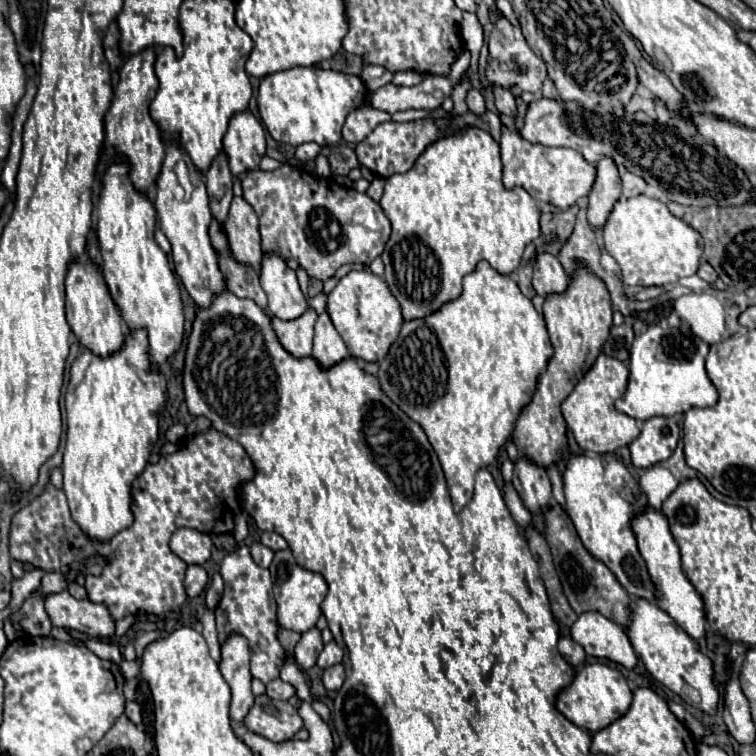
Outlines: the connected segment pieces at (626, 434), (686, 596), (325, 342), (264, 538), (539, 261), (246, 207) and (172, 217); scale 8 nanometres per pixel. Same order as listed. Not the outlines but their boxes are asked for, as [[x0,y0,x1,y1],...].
[[562,354,640,452],[632,510,706,648],[312,312,348,364],[260,532,288,550],[532,252,568,296],[224,196,262,270],[154,140,226,308]]

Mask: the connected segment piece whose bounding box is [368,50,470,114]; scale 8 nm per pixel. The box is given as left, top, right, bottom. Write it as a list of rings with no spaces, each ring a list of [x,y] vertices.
[[[462,50],[460,56],[454,60],[448,76],[434,76],[430,74],[424,82],[416,86],[396,86],[386,84],[374,92],[370,92],[368,106],[394,114],[400,110],[434,110],[438,108],[444,98],[448,98],[456,86],[456,82],[462,78],[462,74],[470,66],[470,52]]]

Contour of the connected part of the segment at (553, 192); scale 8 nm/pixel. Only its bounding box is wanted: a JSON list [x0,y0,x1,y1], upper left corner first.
[502,126,596,208]

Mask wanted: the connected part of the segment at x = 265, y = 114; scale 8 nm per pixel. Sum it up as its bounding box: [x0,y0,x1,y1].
[258,66,366,146]

